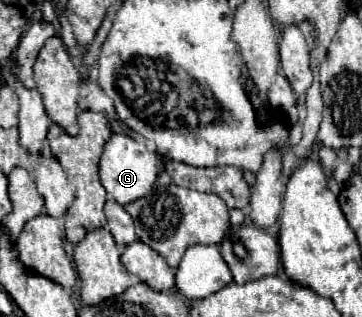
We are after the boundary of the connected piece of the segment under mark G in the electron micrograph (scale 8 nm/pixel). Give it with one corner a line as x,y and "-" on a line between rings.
113,133
111,139
107,141
107,145
103,149
103,155
101,155
101,161
99,161
99,181
105,187
107,195
111,199
115,199
119,205
125,207
131,201
135,201
139,197
145,197
151,191
155,179
157,179
155,159
145,149
145,145
135,141
133,137

